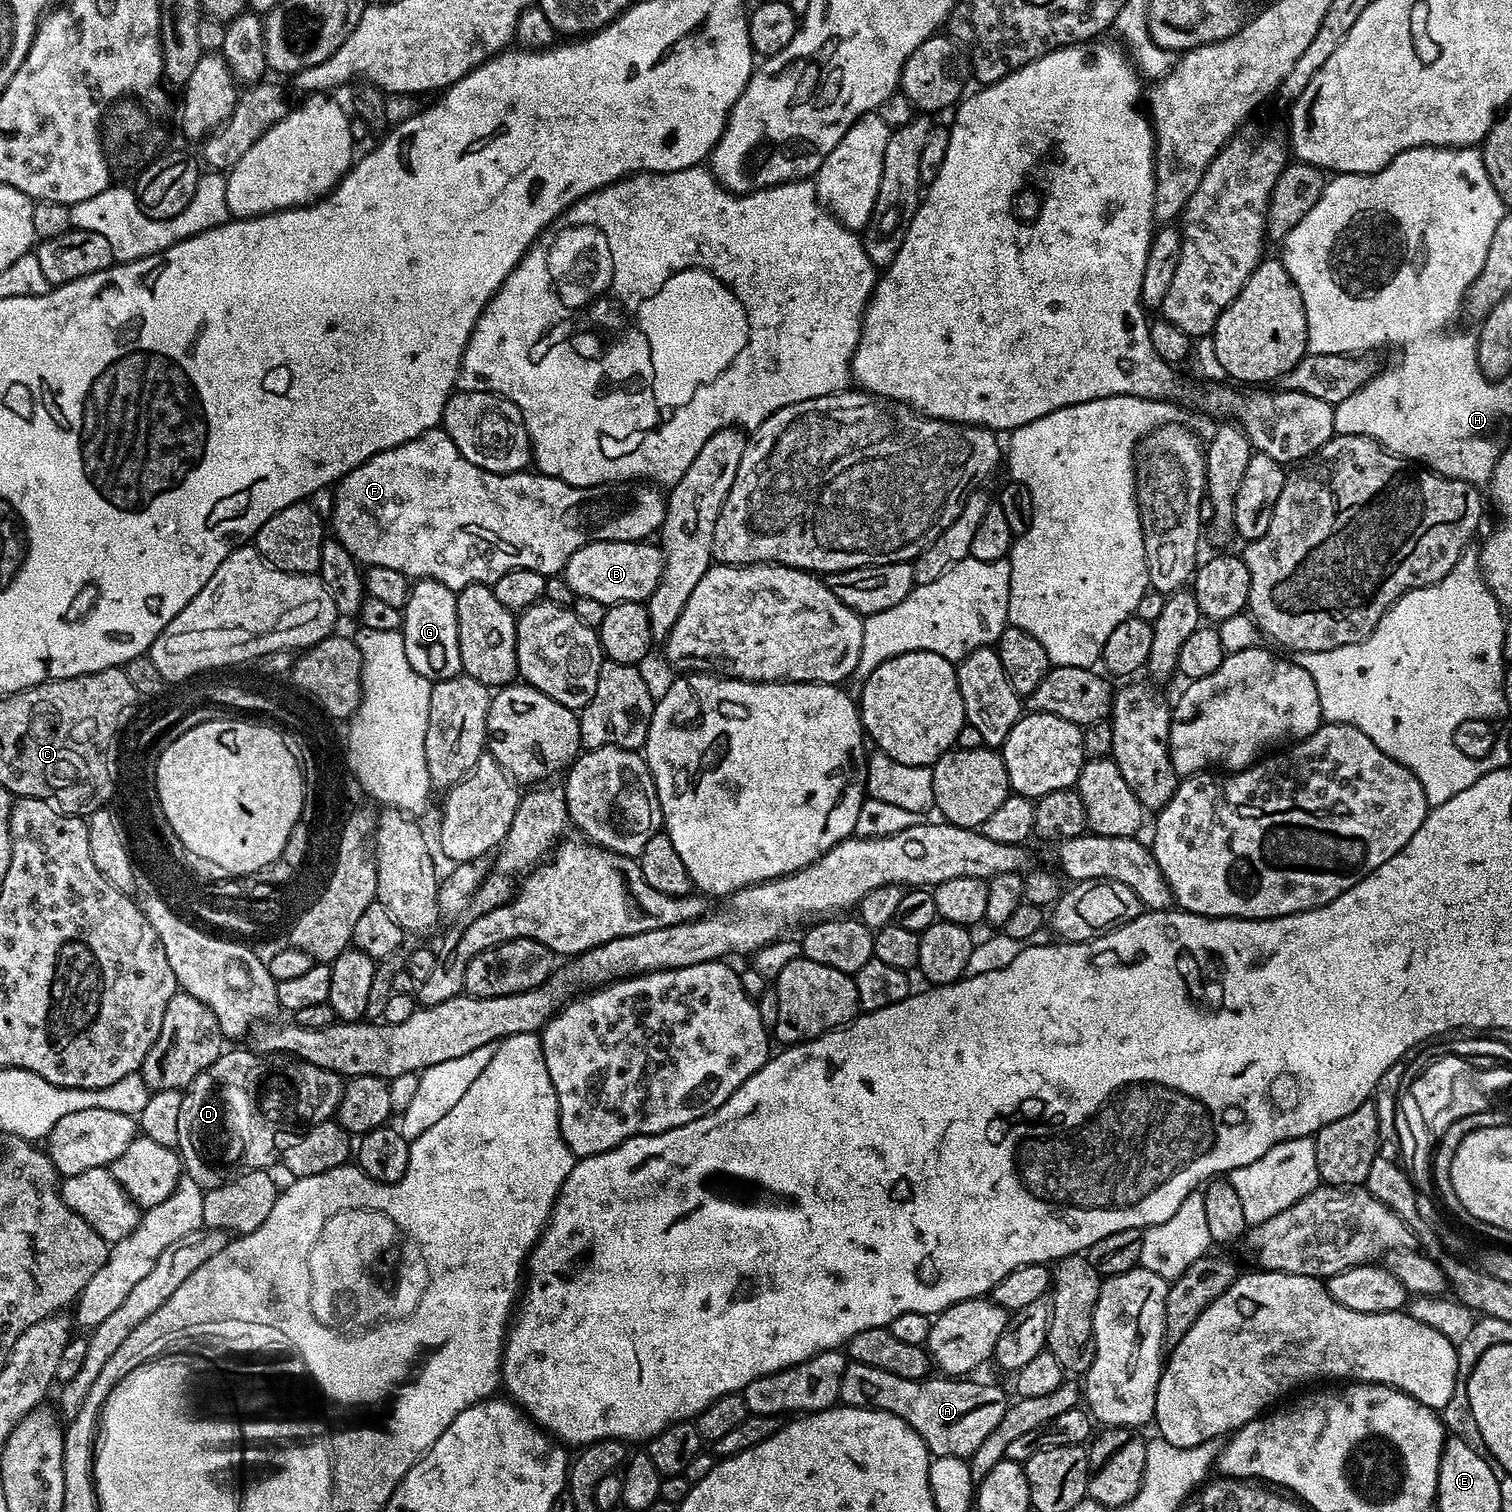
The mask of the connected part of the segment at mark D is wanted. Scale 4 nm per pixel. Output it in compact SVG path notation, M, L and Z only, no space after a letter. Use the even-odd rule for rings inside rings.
M245 1048L221 1052L220 1057L188 1085L182 1098L182 1111L178 1114L178 1151L182 1168L187 1179L198 1182L198 1186L205 1190L224 1184L241 1172L271 1169L271 1164L281 1159L290 1143L289 1137L280 1135L283 1132L299 1134L315 1124L333 1119L344 1093L345 1081L336 1072L315 1068L313 1064L305 1064L296 1058L261 1054Z

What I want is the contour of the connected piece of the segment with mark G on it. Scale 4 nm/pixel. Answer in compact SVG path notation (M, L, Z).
M417 580L409 587L402 615L406 662L413 670L433 682L461 675L456 592L437 580Z

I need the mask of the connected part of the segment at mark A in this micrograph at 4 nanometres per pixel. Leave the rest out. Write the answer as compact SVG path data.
M849 1363L842 1374L842 1390L839 1403L850 1408L873 1408L902 1418L922 1438L932 1456L972 1457L978 1446L993 1433L1006 1414L1010 1397L996 1384L979 1384L976 1378L939 1378L940 1380L911 1380L902 1378L890 1370L878 1370L878 1366Z

